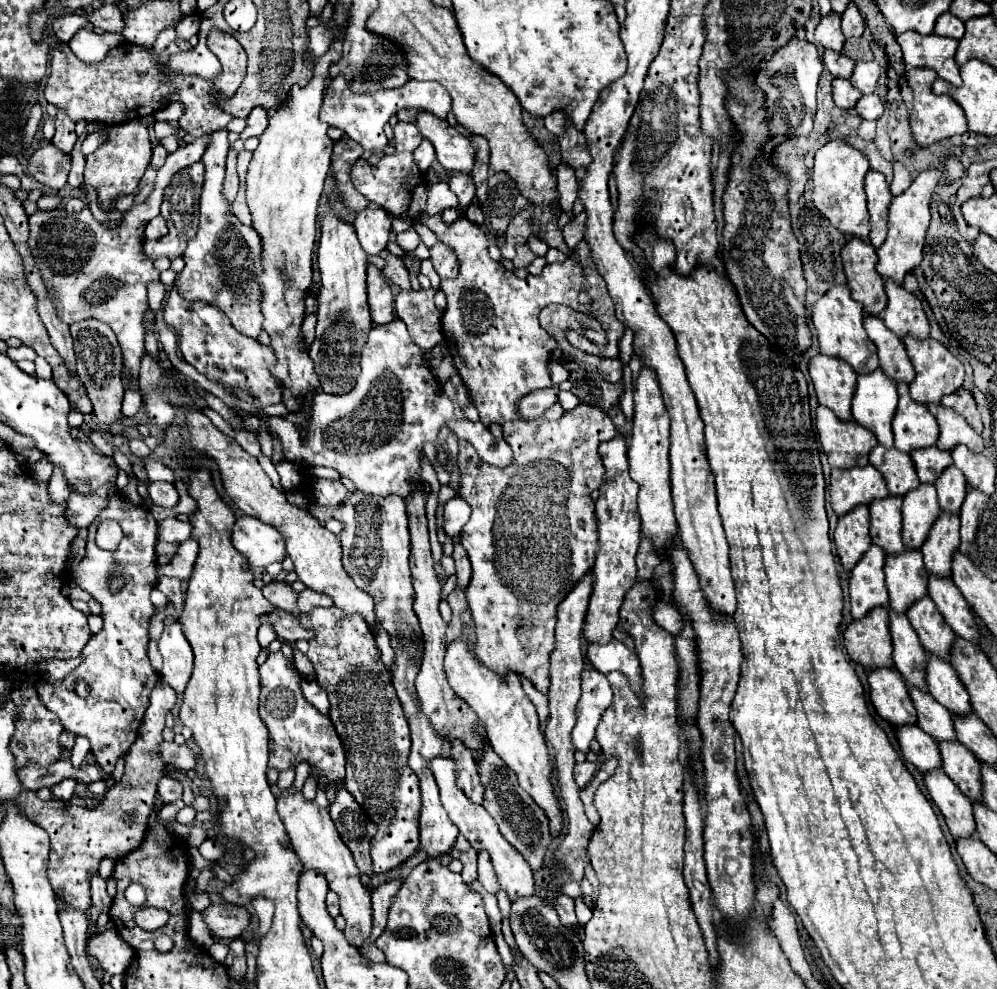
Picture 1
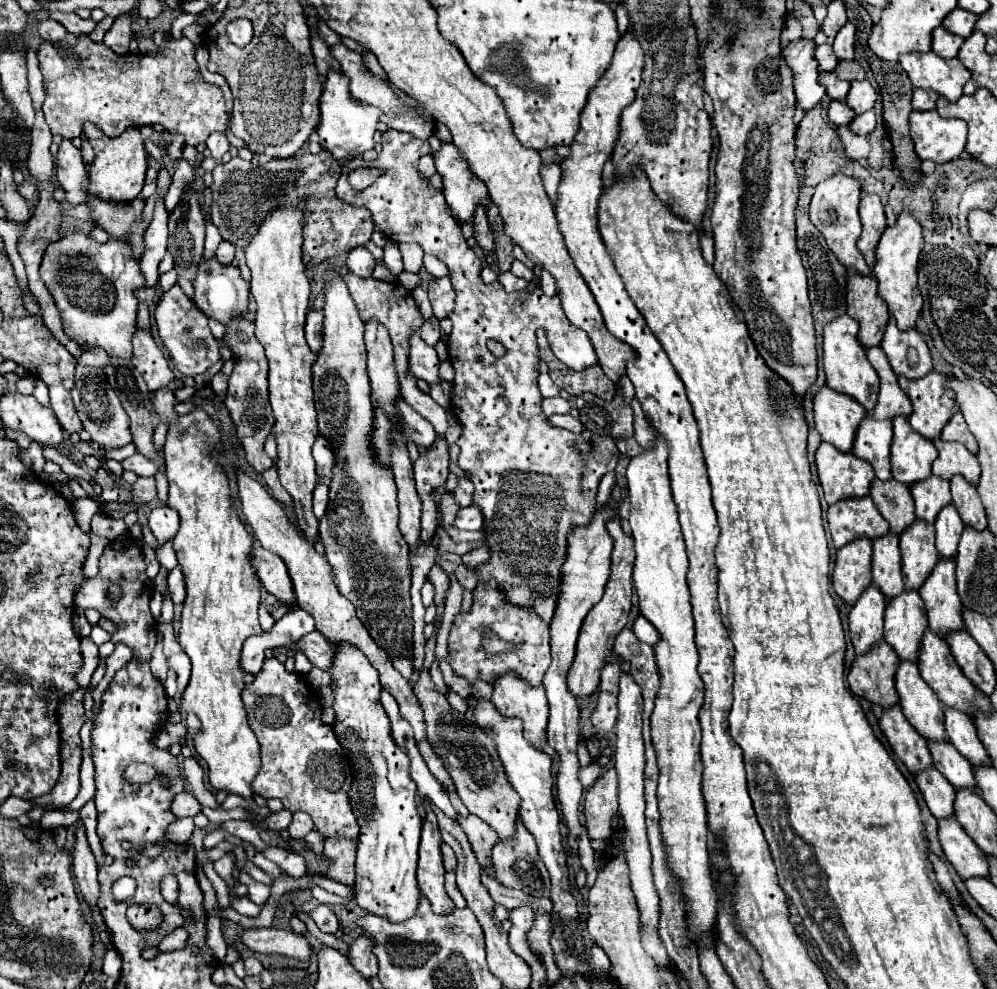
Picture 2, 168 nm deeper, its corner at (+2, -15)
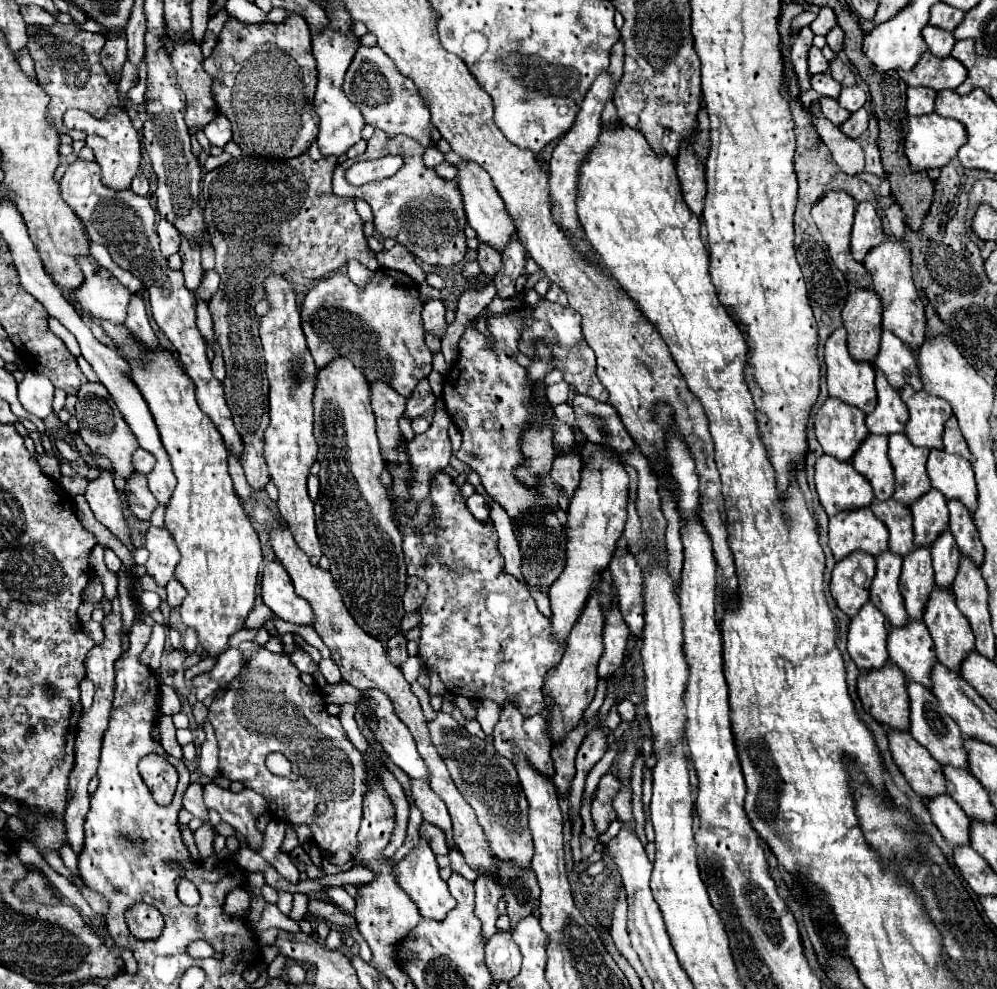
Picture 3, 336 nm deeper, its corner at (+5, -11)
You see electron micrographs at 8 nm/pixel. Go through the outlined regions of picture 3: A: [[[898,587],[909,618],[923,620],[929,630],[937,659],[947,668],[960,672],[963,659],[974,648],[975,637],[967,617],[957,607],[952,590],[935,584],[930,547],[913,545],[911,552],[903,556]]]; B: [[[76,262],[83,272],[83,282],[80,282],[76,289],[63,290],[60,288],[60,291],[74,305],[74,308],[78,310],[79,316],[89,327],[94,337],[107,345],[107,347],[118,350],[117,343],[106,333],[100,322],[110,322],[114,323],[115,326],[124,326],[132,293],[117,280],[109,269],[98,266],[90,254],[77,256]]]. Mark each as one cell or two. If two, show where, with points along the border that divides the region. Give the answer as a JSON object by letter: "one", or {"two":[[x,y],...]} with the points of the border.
{"A":{"two":[[934,583],[927,594],[927,599],[923,606],[922,619]]},"B":"one"}

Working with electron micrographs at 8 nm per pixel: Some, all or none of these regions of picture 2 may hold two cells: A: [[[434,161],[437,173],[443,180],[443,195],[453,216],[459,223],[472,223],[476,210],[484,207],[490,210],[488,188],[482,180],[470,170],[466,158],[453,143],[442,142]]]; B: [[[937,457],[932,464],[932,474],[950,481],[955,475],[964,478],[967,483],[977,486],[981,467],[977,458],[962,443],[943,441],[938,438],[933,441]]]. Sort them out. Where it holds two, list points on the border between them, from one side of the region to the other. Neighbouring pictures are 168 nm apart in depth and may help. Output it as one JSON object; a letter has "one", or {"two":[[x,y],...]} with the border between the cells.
{"A":"one","B":"one"}

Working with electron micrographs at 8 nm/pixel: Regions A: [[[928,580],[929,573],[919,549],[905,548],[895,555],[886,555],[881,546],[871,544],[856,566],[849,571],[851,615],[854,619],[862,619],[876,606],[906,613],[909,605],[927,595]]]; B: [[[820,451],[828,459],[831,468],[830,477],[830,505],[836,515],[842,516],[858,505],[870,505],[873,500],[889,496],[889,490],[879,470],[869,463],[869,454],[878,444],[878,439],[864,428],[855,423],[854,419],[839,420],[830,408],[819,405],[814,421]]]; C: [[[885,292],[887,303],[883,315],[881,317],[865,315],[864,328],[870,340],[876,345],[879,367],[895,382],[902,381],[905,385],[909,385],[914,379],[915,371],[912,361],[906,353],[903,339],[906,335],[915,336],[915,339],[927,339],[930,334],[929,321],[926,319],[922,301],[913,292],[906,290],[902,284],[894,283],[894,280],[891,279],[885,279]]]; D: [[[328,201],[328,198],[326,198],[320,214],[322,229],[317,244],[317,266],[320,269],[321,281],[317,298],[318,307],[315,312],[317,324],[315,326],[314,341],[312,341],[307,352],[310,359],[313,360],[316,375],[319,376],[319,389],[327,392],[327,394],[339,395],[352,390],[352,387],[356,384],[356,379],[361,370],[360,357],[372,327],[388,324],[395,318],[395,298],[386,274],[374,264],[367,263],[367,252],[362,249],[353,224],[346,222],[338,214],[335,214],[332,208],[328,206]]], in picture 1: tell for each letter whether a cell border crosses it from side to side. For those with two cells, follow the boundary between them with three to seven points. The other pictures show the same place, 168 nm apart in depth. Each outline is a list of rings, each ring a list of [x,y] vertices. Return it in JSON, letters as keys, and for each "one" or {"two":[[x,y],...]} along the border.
{"A":{"two":[[887,555],[884,558],[882,569],[888,594],[888,606]]},"B":{"two":[[869,463],[862,466],[832,467]]},"C":{"two":[[881,317],[881,320],[902,339]]},"D":{"two":[[367,263],[367,303],[374,324]]}}

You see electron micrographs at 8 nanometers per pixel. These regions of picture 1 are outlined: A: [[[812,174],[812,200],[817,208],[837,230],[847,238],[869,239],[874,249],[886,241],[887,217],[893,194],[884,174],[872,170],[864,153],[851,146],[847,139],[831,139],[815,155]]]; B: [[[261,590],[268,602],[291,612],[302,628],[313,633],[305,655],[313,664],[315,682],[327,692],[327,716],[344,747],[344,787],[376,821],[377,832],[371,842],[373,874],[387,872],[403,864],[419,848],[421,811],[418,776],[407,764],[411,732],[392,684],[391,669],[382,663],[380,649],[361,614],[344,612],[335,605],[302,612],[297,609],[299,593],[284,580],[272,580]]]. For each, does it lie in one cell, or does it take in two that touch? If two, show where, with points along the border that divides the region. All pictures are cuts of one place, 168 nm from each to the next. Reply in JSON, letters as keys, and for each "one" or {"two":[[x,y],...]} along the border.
{"A":{"two":[[871,169],[864,176],[863,184],[868,212],[868,237]]},"B":"one"}

